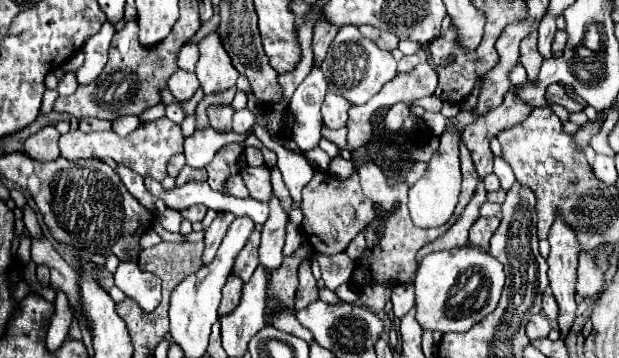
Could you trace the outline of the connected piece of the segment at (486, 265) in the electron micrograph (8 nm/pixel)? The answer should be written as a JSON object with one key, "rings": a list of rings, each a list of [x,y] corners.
{"rings":[[[474,246],[438,250],[428,254],[416,274],[416,320],[422,328],[446,332],[468,332],[498,306],[506,274],[502,264]]]}

